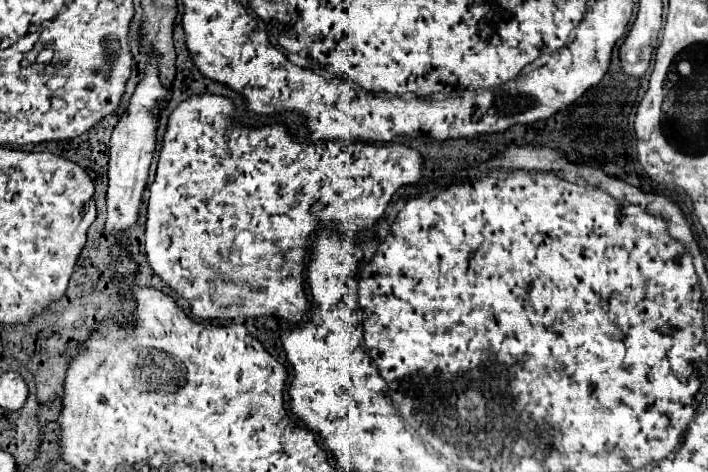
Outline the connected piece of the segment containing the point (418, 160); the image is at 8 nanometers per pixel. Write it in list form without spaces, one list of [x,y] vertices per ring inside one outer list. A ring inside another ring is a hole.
[[[213,94],[191,96],[171,112],[161,142],[157,174],[149,186],[147,260],[163,282],[189,300],[197,318],[235,320],[239,316],[277,314],[289,322],[299,322],[309,308],[303,292],[303,258],[311,246],[313,230],[331,222],[340,232],[371,228],[383,216],[391,196],[401,186],[415,184],[421,178],[423,158],[407,144],[303,142],[287,136],[281,124],[259,130],[241,126],[231,130],[233,112],[229,98]],[[274,246],[279,248],[279,254],[273,253]]]

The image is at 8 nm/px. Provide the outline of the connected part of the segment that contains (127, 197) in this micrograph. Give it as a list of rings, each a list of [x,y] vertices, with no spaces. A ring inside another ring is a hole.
[[[155,58],[145,68],[145,78],[139,82],[125,114],[119,118],[109,148],[109,186],[107,186],[107,234],[121,234],[137,222],[141,196],[149,180],[149,164],[155,152],[155,132],[157,132],[157,100],[167,92],[157,76]]]

